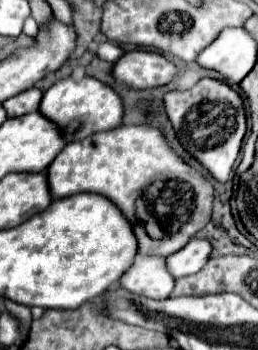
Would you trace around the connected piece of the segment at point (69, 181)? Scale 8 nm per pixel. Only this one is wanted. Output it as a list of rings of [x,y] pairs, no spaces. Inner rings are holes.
[[[120,125],[112,131],[94,133],[88,139],[68,143],[56,159],[50,163],[48,171],[48,187],[52,197],[62,199],[76,193],[96,193],[106,195],[128,219],[132,225],[132,231],[138,239],[138,253],[142,255],[162,255],[168,257],[176,251],[180,251],[188,241],[190,235],[196,235],[200,229],[206,227],[212,213],[212,183],[204,179],[200,171],[184,163],[168,145],[162,131],[150,125]],[[156,179],[160,181],[172,181],[176,179],[176,205],[178,205],[178,231],[166,231],[162,239],[148,237],[142,219],[136,215],[136,199],[140,193],[144,193]],[[188,183],[188,199],[184,185]]]

